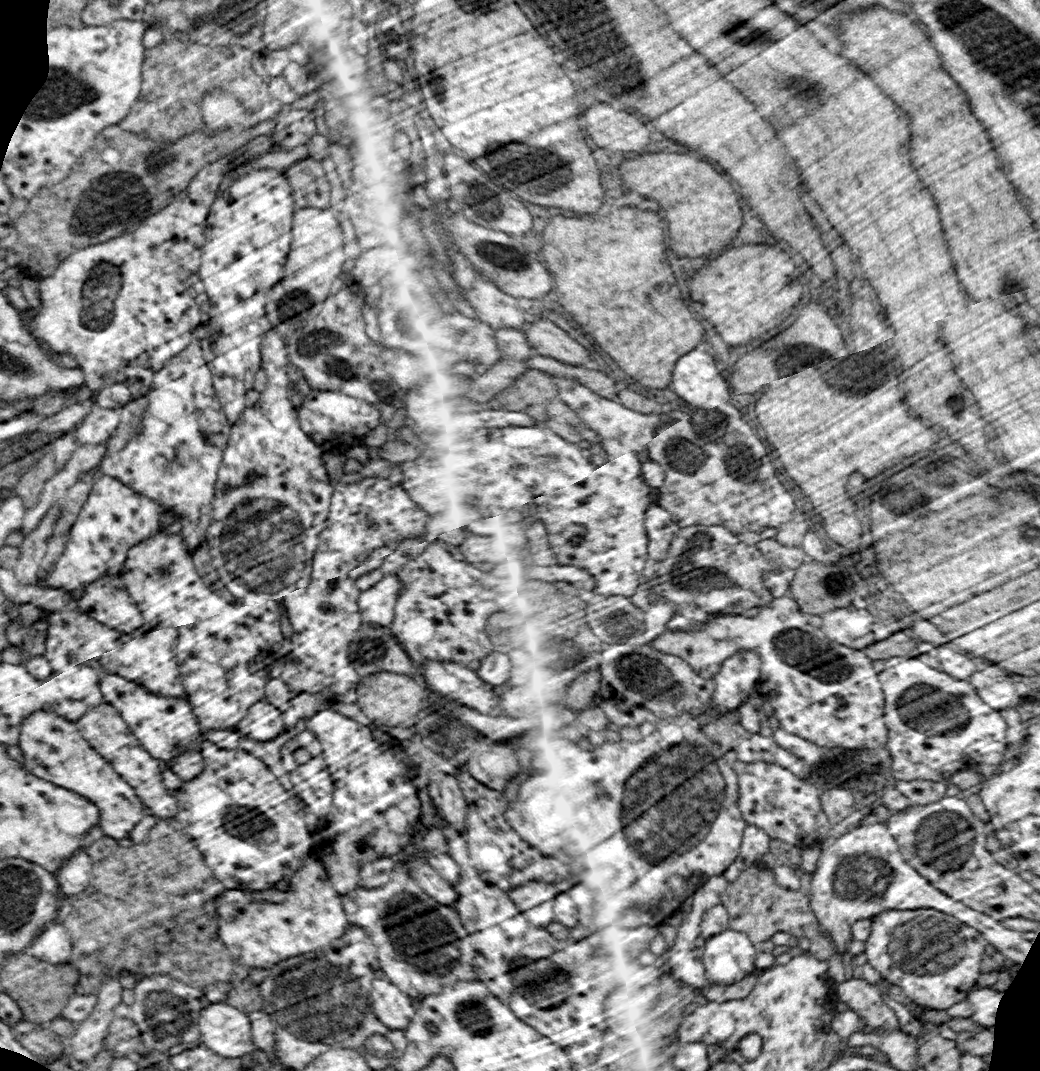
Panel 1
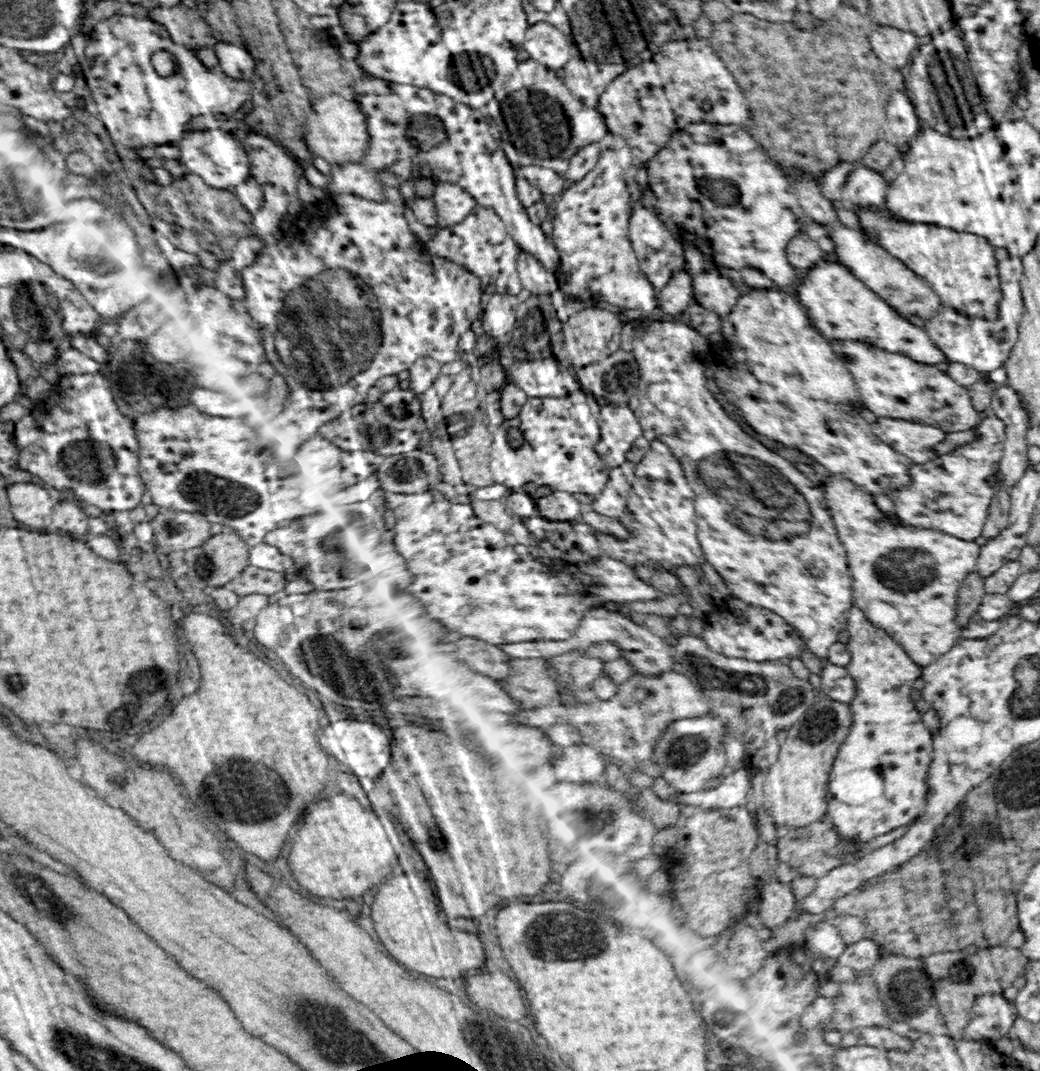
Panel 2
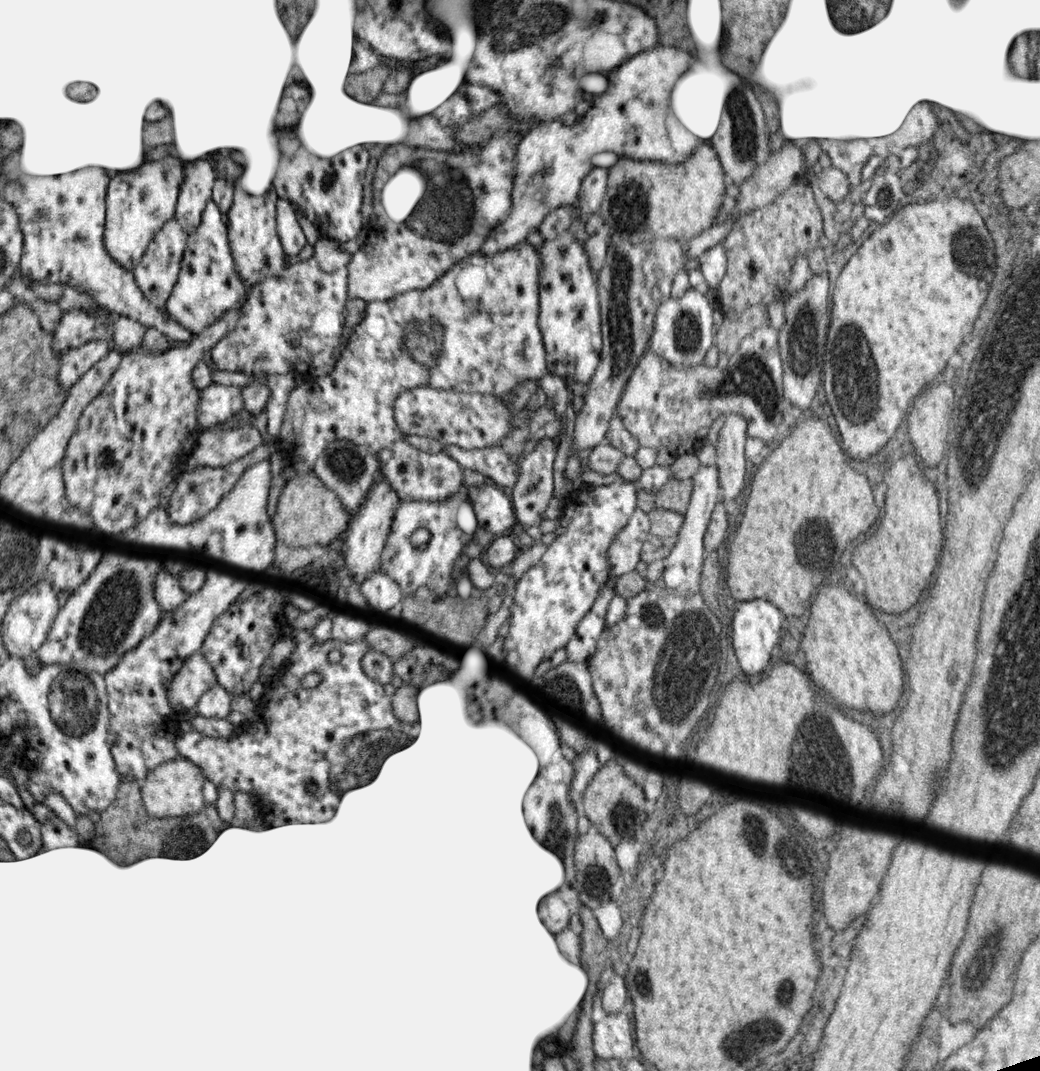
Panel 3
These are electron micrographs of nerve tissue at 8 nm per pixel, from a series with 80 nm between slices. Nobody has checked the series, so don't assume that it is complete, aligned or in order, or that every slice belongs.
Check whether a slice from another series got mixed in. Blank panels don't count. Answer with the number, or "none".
none

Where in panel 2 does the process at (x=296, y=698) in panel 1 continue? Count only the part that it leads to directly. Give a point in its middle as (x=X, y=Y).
(x=675, y=298)

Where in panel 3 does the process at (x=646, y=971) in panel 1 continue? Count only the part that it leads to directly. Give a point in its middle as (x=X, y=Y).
(x=170, y=789)

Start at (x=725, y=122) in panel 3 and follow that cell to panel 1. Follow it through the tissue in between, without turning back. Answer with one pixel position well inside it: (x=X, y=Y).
(x=308, y=184)

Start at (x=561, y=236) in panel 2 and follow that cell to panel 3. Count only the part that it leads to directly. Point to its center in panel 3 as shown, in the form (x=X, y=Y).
(x=230, y=540)

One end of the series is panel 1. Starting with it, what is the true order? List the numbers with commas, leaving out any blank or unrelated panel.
1, 2, 3

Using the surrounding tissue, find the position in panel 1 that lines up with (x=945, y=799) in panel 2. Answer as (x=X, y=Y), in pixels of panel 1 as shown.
(x=191, y=200)

